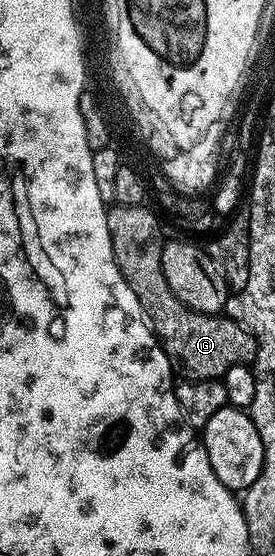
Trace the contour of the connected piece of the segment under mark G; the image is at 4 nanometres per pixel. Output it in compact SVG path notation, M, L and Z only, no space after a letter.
M112 205L107 212L109 240L113 244L113 260L121 276L125 276L125 284L133 288L133 296L137 296L143 317L154 330L155 337L163 343L172 371L180 379L196 382L210 378L222 380L229 368L251 366L259 344L242 324L222 313L202 314L191 310L173 296L173 288L169 288L169 280L165 280L165 272L161 272L165 235L159 227L160 215L147 209L146 205Z

